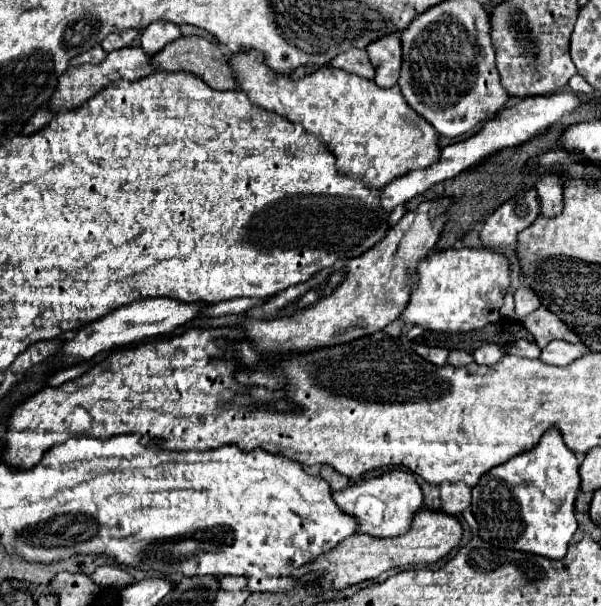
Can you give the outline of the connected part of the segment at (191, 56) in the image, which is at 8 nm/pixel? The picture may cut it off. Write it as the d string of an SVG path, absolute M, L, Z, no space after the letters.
M181 37L173 43L169 43L163 51L149 57L149 65L153 69L161 71L187 71L197 77L201 77L211 89L237 89L237 83L229 71L229 65L225 65L225 53L221 47L211 45L207 39L201 37Z

